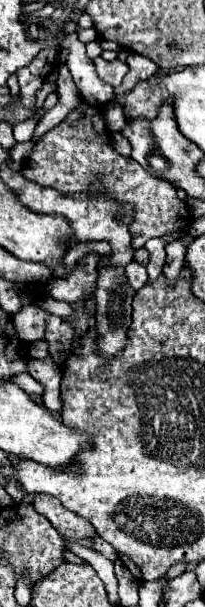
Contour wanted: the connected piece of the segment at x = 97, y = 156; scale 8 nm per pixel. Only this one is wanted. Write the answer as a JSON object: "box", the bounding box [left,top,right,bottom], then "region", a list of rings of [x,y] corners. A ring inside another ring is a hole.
{"box":[21,32,189,250],"region":[[[77,32],[67,34],[63,38],[61,48],[65,48],[67,54],[67,66],[71,70],[71,76],[81,90],[81,104],[55,128],[45,132],[27,164],[23,166],[21,174],[41,186],[55,188],[55,190],[67,190],[67,192],[107,192],[115,194],[115,198],[131,202],[135,206],[135,220],[129,226],[133,236],[133,248],[139,250],[145,246],[149,238],[163,236],[167,232],[175,232],[179,228],[189,226],[189,210],[187,204],[177,198],[175,188],[169,182],[163,182],[159,178],[153,178],[139,162],[133,158],[121,156],[113,150],[109,142],[109,130],[101,112],[101,104],[113,100],[113,88],[107,86],[103,80],[95,74],[93,60],[85,54],[85,44],[77,38]],[[95,98],[95,100],[93,100]]]}

